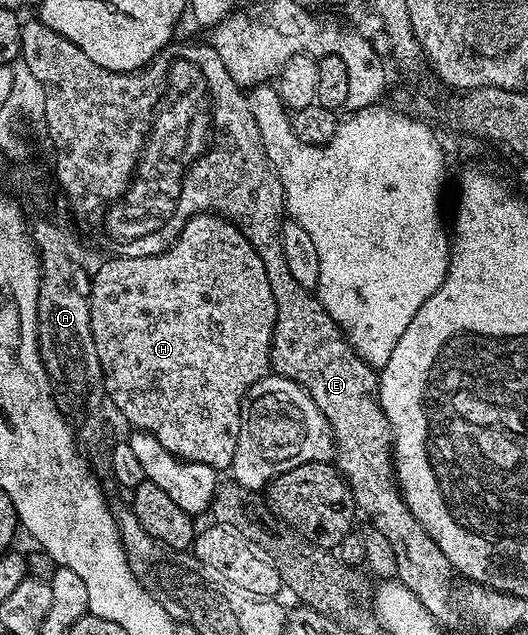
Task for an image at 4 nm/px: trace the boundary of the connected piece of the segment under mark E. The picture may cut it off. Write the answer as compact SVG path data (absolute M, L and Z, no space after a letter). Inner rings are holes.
M214 47L211 51L190 51L190 55L206 55L206 59L202 59L202 67L206 67L205 75L210 75L214 91L218 91L218 151L214 151L210 159L197 159L191 165L191 172L186 175L186 195L190 195L193 200L200 197L207 204L222 203L222 207L226 207L226 211L234 215L234 223L242 223L242 227L246 227L249 243L257 249L260 259L264 261L269 284L272 285L273 299L276 301L276 321L270 346L270 366L273 374L282 375L285 379L291 379L293 383L299 383L310 394L334 434L336 466L346 478L346 484L350 486L355 508L361 514L362 511L366 514L366 519L370 522L367 524L373 530L388 537L393 551L396 552L397 582L405 585L418 598L420 605L428 609L428 613L443 617L442 615L450 611L450 590L454 587L456 572L451 567L448 557L444 557L440 545L432 541L424 525L416 521L412 509L408 509L408 505L402 499L398 476L394 474L390 422L382 412L382 406L378 404L378 375L375 368L370 367L354 352L341 327L334 323L322 302L313 292L304 289L289 272L288 261L285 260L284 247L280 240L284 218L282 186L278 174L274 172L264 153L260 129L256 129L256 117L252 117L250 112L249 98L244 94L243 88L239 87L236 81L232 81L232 73L228 73L224 61L220 61L220 53L216 53ZM214 171L230 171L230 175L214 175Z

